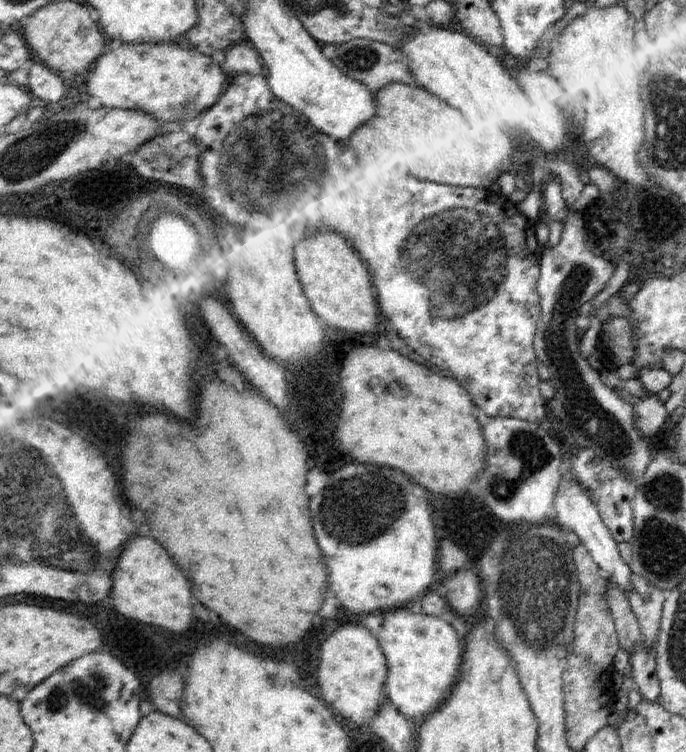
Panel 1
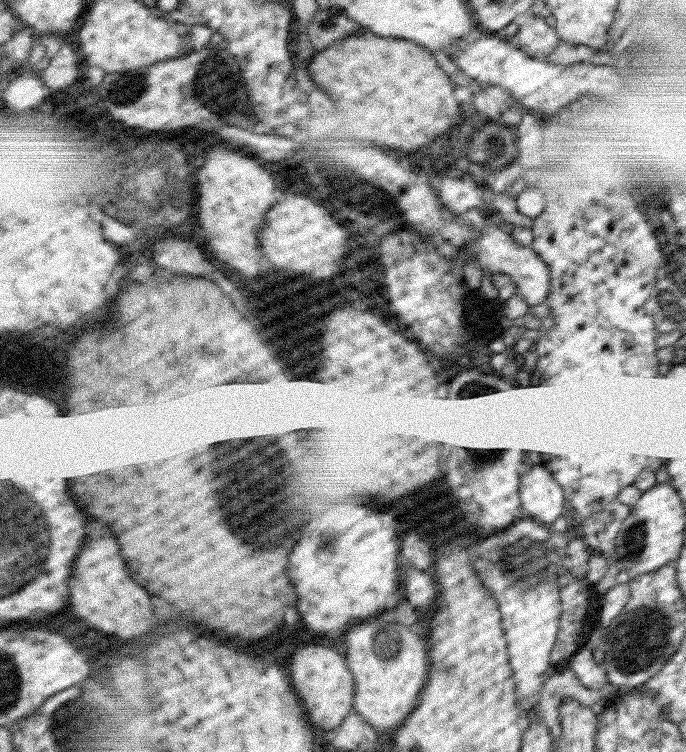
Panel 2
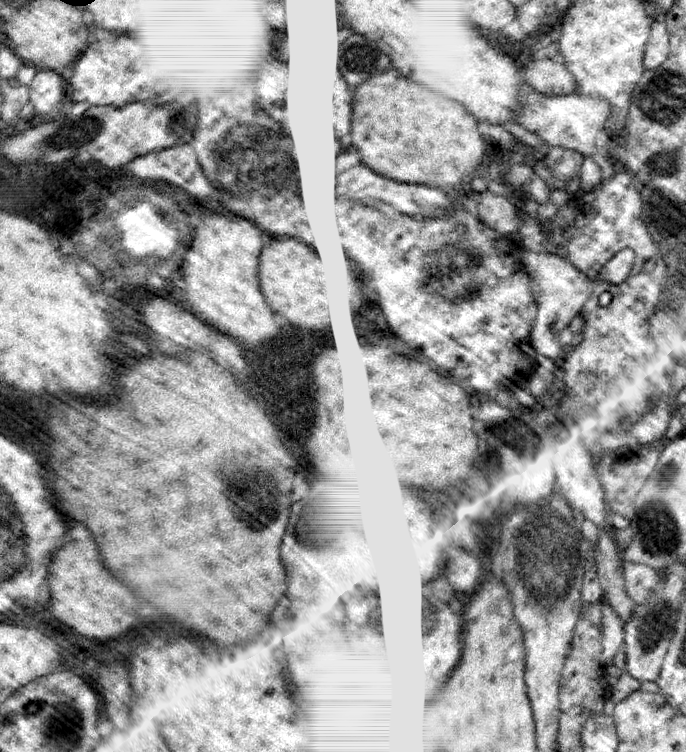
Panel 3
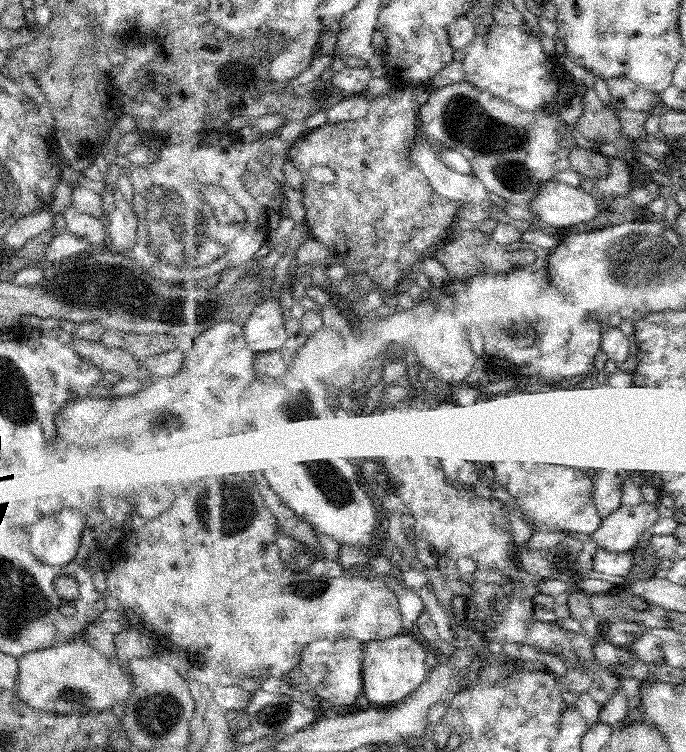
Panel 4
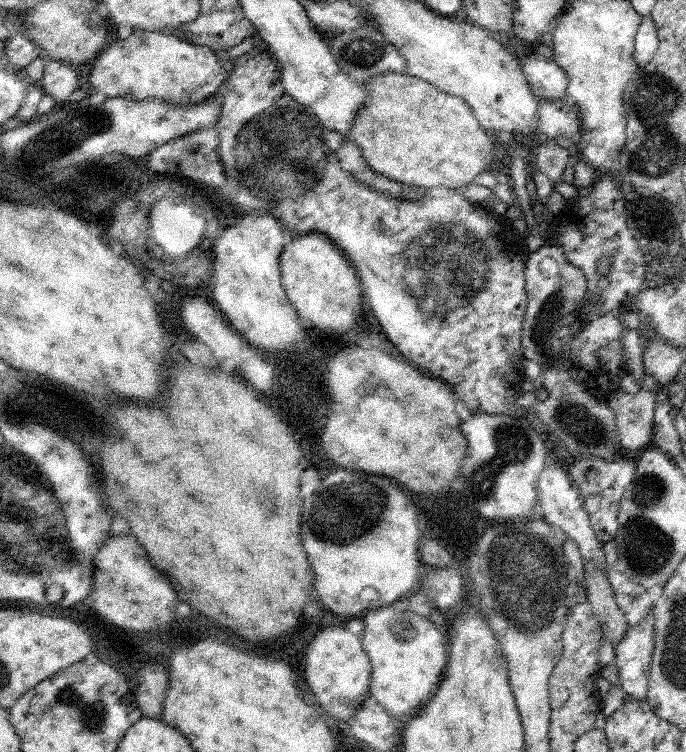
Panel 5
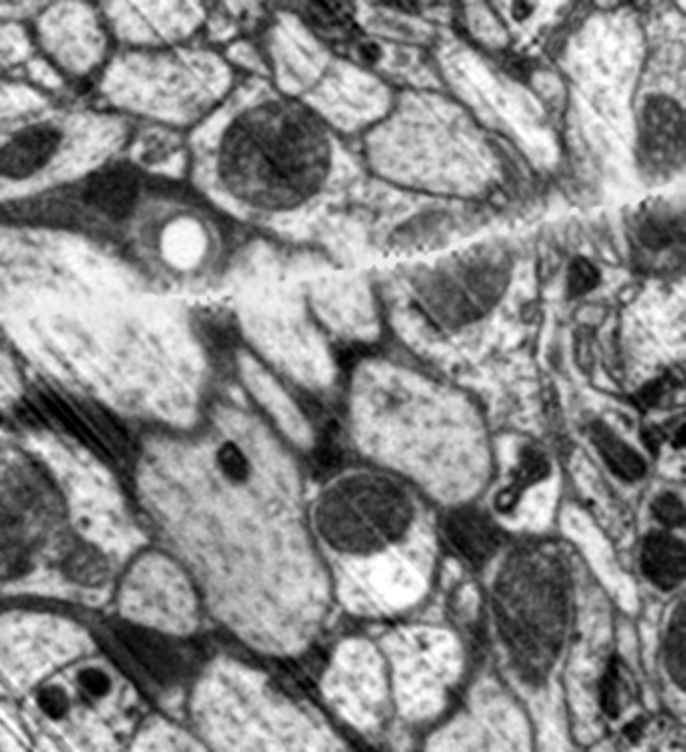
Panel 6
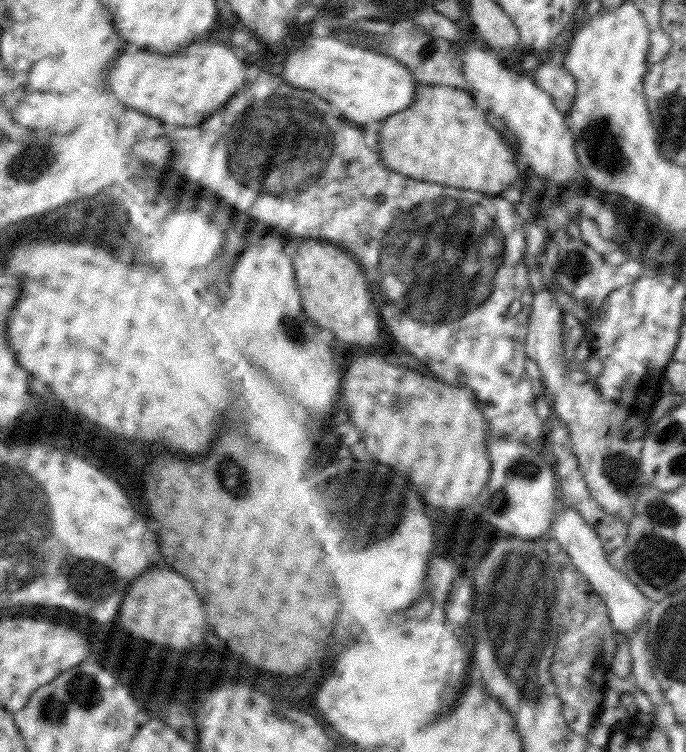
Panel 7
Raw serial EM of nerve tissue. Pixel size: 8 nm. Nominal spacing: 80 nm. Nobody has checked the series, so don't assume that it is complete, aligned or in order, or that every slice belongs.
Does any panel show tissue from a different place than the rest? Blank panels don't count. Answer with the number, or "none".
4

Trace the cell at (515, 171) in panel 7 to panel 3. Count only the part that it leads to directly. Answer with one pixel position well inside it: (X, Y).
(402, 129)

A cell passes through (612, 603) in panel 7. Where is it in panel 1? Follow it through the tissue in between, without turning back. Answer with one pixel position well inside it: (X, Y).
(575, 511)

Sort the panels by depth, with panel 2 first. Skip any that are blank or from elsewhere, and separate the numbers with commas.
2, 3, 5, 1, 6, 7

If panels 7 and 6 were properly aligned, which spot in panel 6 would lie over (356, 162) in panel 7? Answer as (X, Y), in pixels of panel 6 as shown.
(352, 171)

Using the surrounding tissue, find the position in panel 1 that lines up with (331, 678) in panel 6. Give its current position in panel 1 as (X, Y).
(333, 673)

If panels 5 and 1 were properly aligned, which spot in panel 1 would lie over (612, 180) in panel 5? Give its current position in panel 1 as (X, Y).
(622, 174)

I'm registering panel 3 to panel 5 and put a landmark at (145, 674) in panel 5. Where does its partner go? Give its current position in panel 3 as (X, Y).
(113, 684)

